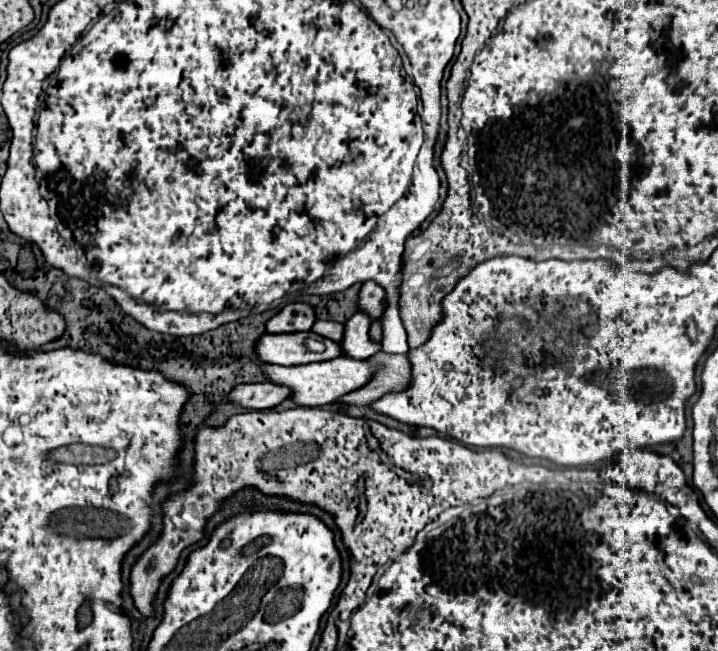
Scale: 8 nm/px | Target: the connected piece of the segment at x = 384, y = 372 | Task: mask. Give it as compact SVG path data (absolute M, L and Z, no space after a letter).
M378 352L370 360L380 364L376 376L364 388L340 398L340 402L368 406L370 402L376 402L378 398L382 398L382 394L388 394L390 390L404 390L406 382L410 382L410 360L406 358L406 354Z

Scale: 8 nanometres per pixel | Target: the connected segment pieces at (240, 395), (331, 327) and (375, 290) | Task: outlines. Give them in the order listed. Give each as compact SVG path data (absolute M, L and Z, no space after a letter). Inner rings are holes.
M272 382L264 384L250 384L250 386L236 386L230 394L228 400L234 404L240 404L244 408L252 410L270 410L282 404L286 398L290 398L290 390L286 386L278 386Z
M318 320L312 330L324 338L330 338L334 342L342 342L344 338L344 324L340 322L324 322L324 320Z
M364 282L360 290L360 310L370 314L370 318L380 318L384 314L384 288L378 286L376 282Z

